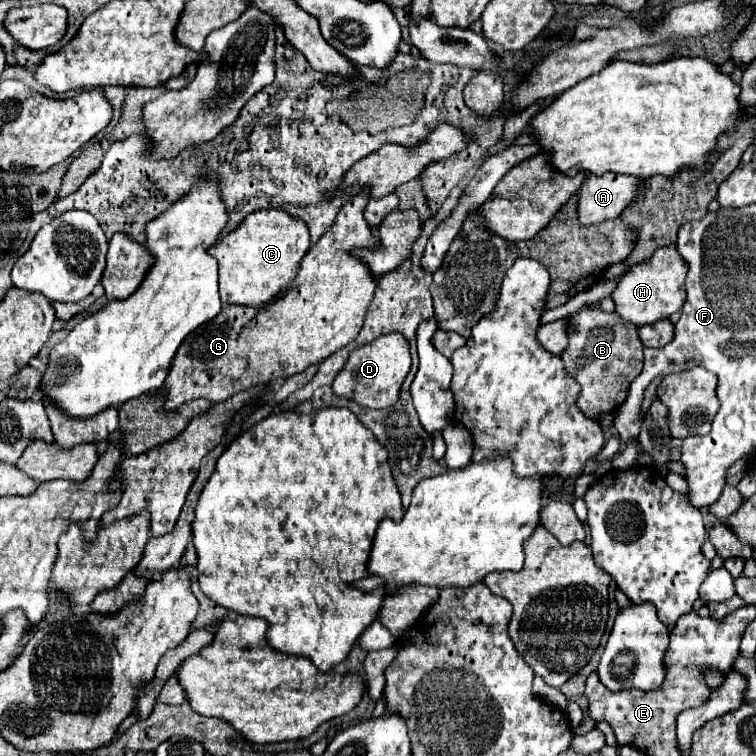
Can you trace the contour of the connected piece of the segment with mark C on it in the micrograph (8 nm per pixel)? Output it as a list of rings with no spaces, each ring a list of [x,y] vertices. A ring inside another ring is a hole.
[[[281,209],[255,211],[227,237],[219,239],[209,253],[219,261],[219,295],[223,303],[263,305],[275,299],[299,273],[301,259],[309,251],[309,227],[303,219]]]

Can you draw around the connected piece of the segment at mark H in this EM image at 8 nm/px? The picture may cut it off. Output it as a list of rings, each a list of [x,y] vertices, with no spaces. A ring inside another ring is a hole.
[[[675,245],[657,249],[647,261],[629,267],[627,273],[621,277],[613,293],[613,301],[617,305],[615,311],[621,315],[621,319],[631,321],[637,327],[671,317],[685,303],[685,289],[683,289],[685,275],[687,275],[687,261],[683,261]]]

